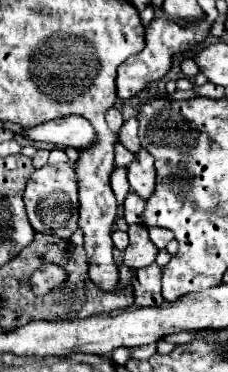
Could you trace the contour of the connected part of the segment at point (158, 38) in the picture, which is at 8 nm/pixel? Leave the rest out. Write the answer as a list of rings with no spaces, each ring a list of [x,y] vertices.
[[[153,18],[151,24],[147,26],[149,40],[147,40],[147,46],[143,48],[143,52],[127,58],[127,62],[123,62],[123,66],[119,66],[117,96],[127,100],[127,98],[139,94],[147,84],[163,80],[171,70],[173,56],[175,54],[189,54],[195,48],[199,48],[207,40],[209,28],[211,28],[211,24],[209,24],[207,18],[197,20],[197,22],[187,22],[185,26],[179,26],[177,22],[169,22],[169,20],[163,20],[163,18]]]

